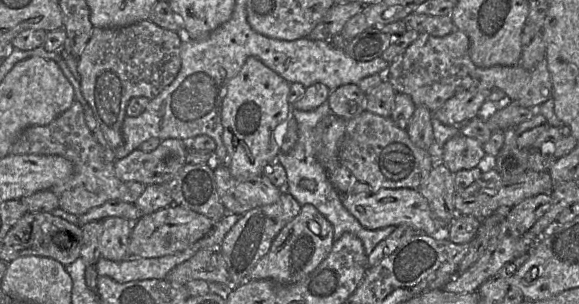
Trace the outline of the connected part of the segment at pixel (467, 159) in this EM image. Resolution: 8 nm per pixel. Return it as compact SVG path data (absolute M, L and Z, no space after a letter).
M460 133L444 143L439 162L455 174L460 170L477 167L485 156L483 145L479 141Z

